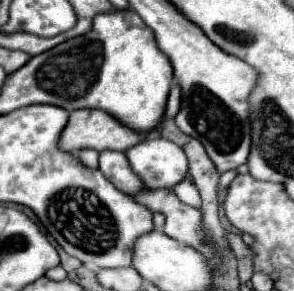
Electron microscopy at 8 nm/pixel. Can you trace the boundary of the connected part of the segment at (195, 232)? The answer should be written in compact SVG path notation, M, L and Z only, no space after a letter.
M139 190L135 202L147 206L151 212L161 212L165 216L165 234L201 250L203 246L203 224L201 212L193 206L183 204L173 190Z

